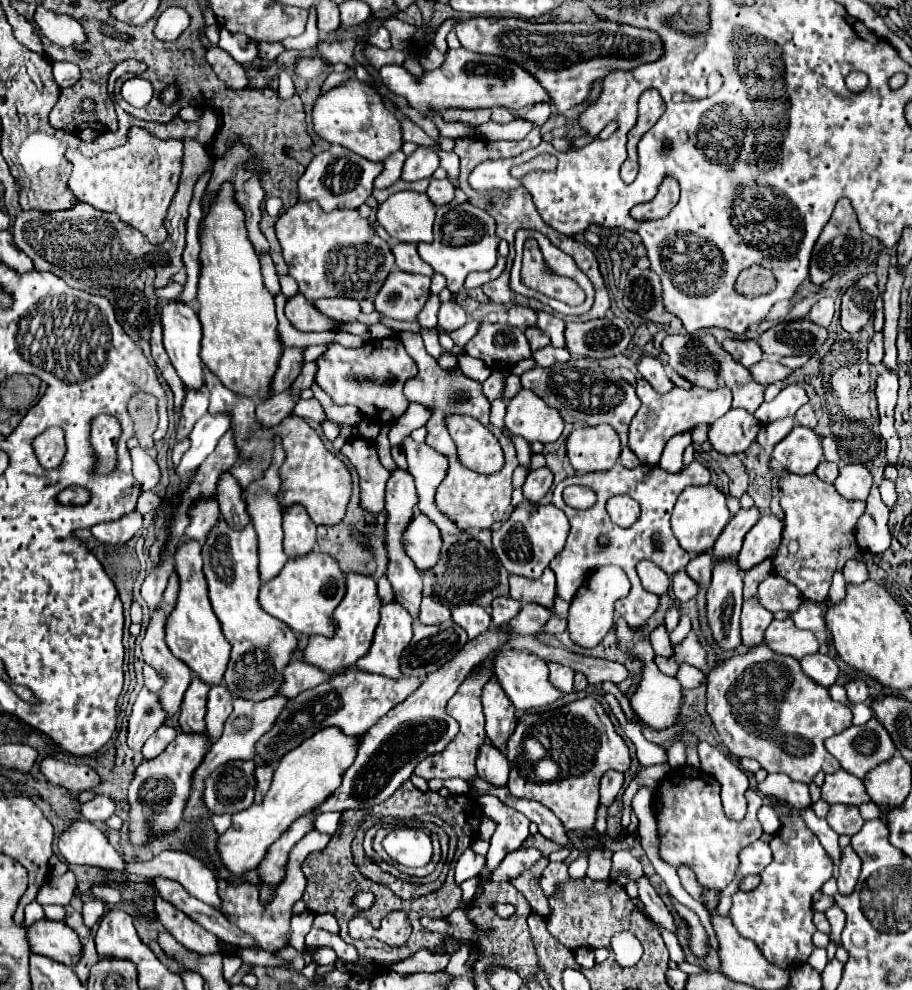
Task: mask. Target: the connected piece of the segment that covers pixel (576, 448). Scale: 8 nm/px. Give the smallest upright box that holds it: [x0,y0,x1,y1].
[566,424,620,472]

